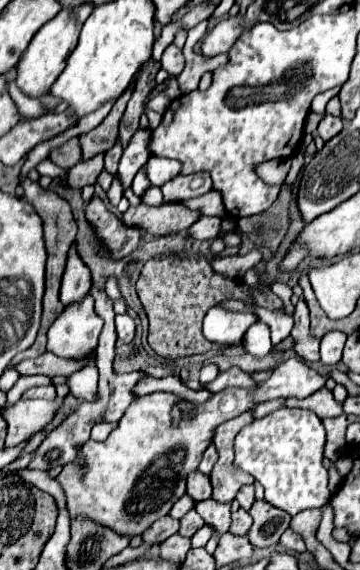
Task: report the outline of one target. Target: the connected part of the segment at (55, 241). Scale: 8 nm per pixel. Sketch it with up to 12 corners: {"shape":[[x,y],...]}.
{"shape":[[22,179],[24,197],[44,221],[44,313],[26,357],[46,351],[46,331],[62,313],[58,299],[66,253],[78,233],[58,193]]}

